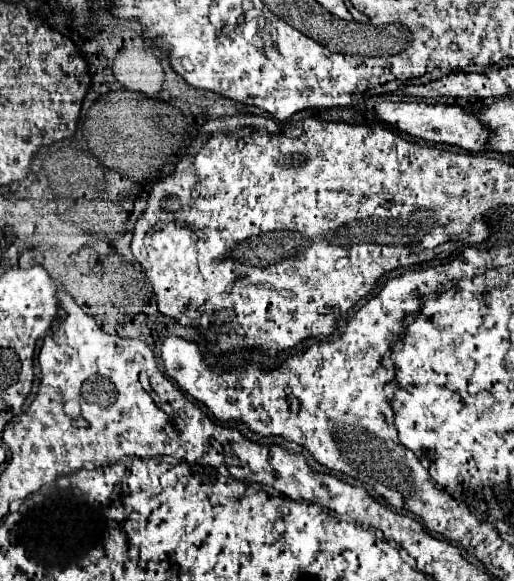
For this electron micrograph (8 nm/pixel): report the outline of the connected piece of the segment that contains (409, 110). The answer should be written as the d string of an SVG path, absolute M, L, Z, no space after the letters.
M381 102L375 110L375 116L401 132L407 132L415 138L423 138L429 142L443 142L455 144L469 152L485 152L485 140L489 134L485 132L485 124L473 116L471 110L463 110L457 104L417 104L417 102Z

